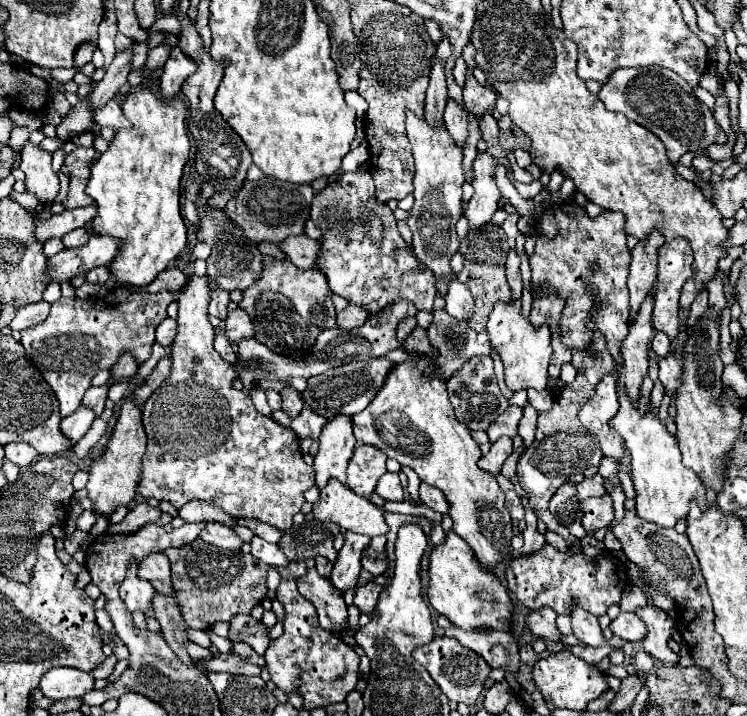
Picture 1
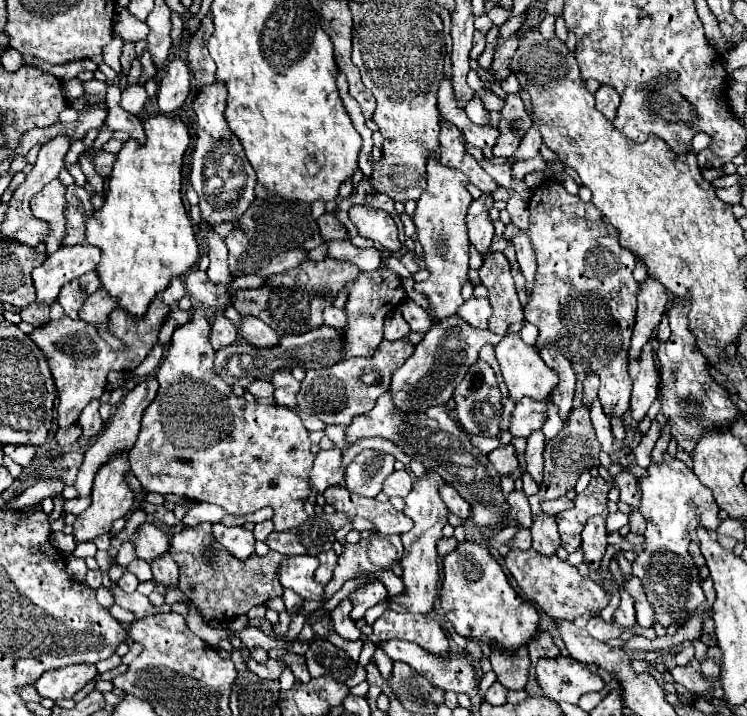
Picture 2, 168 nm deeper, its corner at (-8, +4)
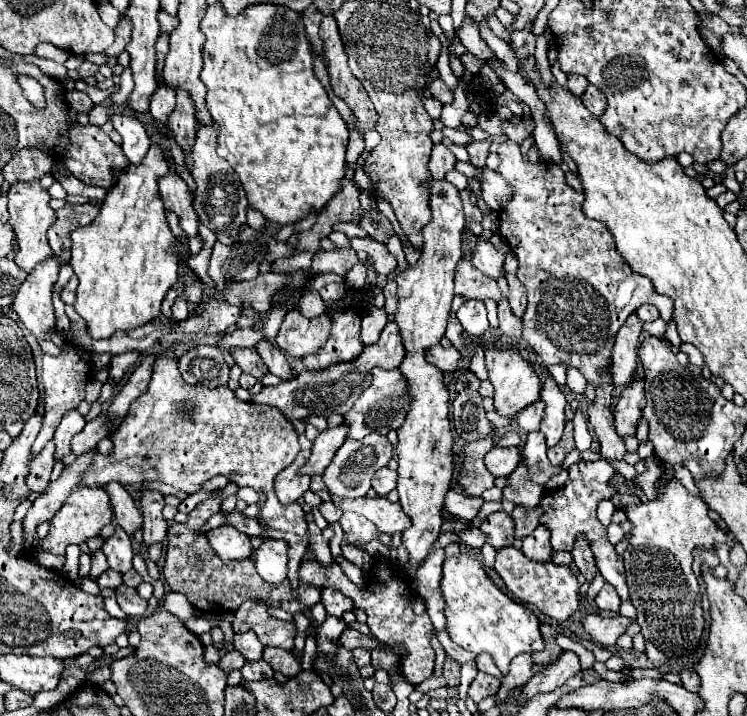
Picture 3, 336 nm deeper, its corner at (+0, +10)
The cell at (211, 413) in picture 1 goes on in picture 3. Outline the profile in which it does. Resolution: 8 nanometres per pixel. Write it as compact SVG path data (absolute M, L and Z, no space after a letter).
M160 355L154 365L154 373L150 379L150 385L144 393L144 397L138 397L132 403L132 409L128 409L128 417L120 423L120 427L112 435L114 449L110 455L94 455L92 467L80 475L80 485L88 487L100 487L108 481L118 481L122 485L140 485L144 481L162 481L178 491L184 493L196 493L204 481L208 481L214 475L226 475L230 481L238 483L238 487L252 487L256 491L266 493L266 503L262 507L260 519L268 523L272 529L278 531L290 531L300 537L308 533L304 511L298 503L280 505L272 491L274 477L292 463L292 459L298 455L298 433L294 431L292 423L278 411L268 405L256 405L252 401L238 401L234 397L234 391L228 387L190 387L182 381L178 373L178 361L170 355Z

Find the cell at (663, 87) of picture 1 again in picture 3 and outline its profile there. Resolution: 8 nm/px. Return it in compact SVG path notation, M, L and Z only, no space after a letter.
M588 85L586 93L580 97L582 103L588 107L590 113L594 113L596 117L600 117L606 109L606 101L604 101L604 95L594 87L594 85Z

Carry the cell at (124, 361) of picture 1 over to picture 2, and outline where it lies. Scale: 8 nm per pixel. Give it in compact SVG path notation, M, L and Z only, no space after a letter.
M94 399L94 401L88 403L88 405L84 407L84 411L80 413L78 425L82 427L82 437L96 437L96 435L100 435L104 423L102 423L102 419L100 419L98 407L100 407L100 399Z

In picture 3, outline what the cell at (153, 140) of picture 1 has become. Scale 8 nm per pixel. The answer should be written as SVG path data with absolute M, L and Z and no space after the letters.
M152 143L152 149L144 157L144 161L136 165L128 165L124 173L118 175L116 185L108 191L106 199L100 205L98 217L86 225L78 227L70 233L72 239L72 259L70 265L80 281L78 285L78 299L74 303L76 313L86 321L86 331L92 339L110 337L116 331L130 331L134 327L152 323L160 315L160 305L168 293L168 289L178 279L178 253L172 253L170 247L178 241L164 215L164 203L158 193L158 179L168 173L166 153Z

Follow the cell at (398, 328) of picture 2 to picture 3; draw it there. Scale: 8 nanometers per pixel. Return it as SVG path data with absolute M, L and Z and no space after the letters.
M368 305L362 309L362 331L360 331L360 341L364 341L364 345L374 345L380 337L380 331L384 329L386 321L386 311L378 309L374 305Z

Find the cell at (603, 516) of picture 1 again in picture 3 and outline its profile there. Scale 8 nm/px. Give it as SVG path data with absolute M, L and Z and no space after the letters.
M578 539L574 549L572 549L572 555L574 555L576 567L586 577L586 581L592 581L598 575L598 569L596 569L596 563L594 563L594 555L592 555L592 551L588 547L588 541L586 539Z

